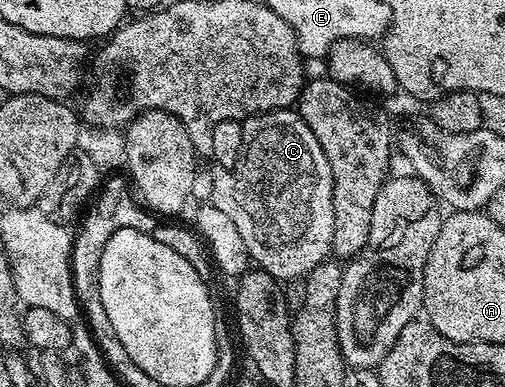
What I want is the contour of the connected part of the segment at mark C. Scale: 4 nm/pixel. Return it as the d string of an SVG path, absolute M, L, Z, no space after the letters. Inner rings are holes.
M277 108L274 112L261 112L258 116L247 117L243 121L242 127L244 129L240 132L240 157L237 158L236 165L229 172L217 171L215 173L211 203L215 204L218 210L222 210L222 214L226 214L226 218L230 218L230 222L234 222L238 234L242 234L242 242L246 242L246 250L249 257L255 263L257 260L260 263L257 265L263 271L269 272L277 282L287 282L307 277L308 272L314 270L314 266L318 266L323 260L329 259L332 251L332 239L334 238L334 194L332 193L330 162L326 162L326 154L322 150L322 146L318 146L318 138L314 138L310 126L306 126L306 122L300 119L299 111Z

